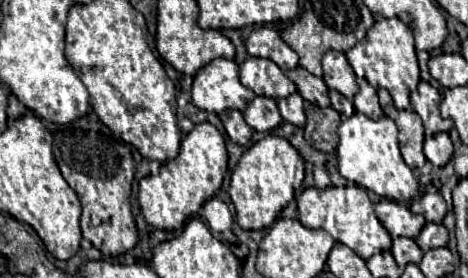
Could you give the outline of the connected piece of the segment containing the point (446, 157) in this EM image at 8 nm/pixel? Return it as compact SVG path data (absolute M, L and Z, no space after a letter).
M438 133L434 137L428 137L424 141L424 155L432 165L444 167L452 157L452 141L448 133Z

